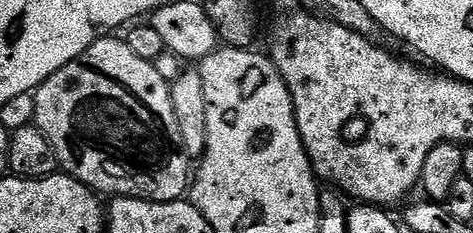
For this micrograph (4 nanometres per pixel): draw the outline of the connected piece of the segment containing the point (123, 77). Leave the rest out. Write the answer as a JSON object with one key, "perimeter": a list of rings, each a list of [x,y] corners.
{"perimeter":[[[122,37],[99,38],[77,60],[42,82],[34,95],[34,125],[53,144],[62,173],[78,178],[100,195],[111,194],[115,198],[177,202],[188,193],[193,166],[181,144],[177,116],[173,116],[171,83],[161,78],[153,62],[135,55]]]}

